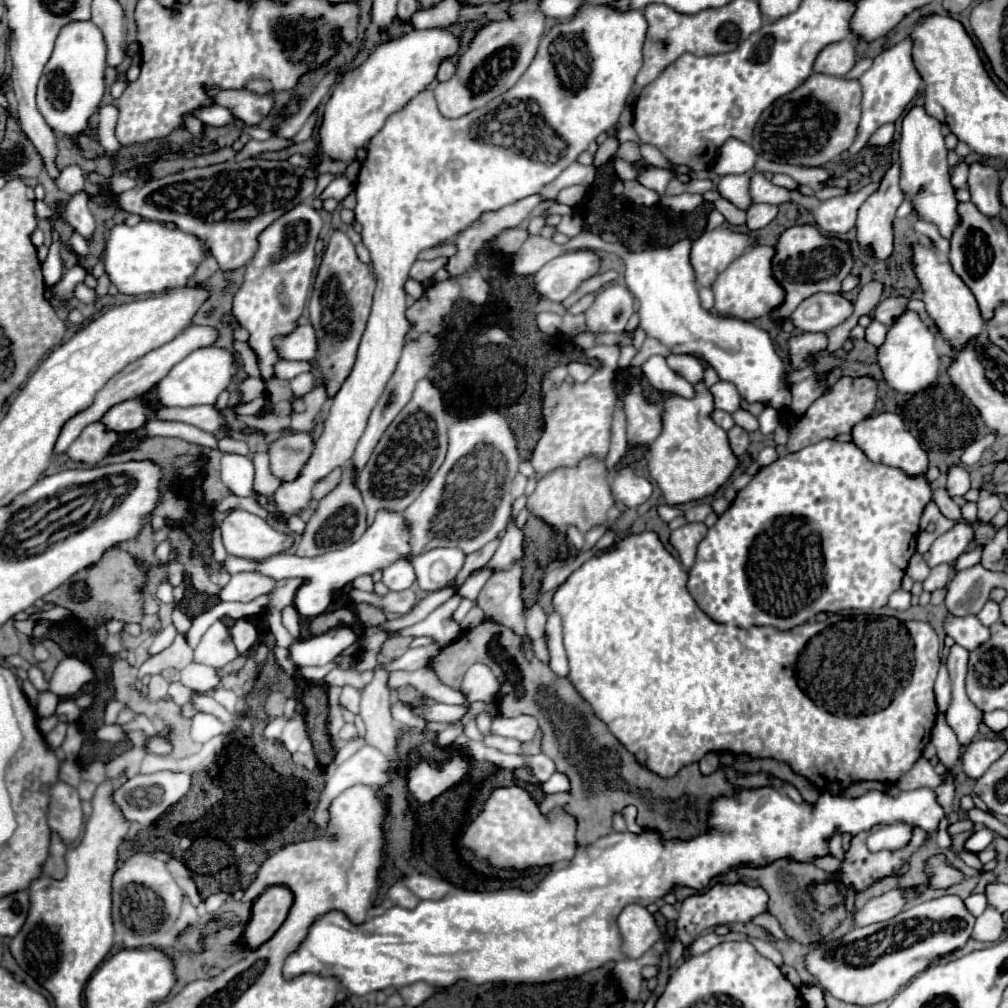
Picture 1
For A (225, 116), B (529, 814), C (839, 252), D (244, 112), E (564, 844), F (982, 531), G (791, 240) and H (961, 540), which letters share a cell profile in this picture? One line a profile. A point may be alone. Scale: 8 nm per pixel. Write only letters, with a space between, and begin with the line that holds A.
A
B E
C G
D
F
H

